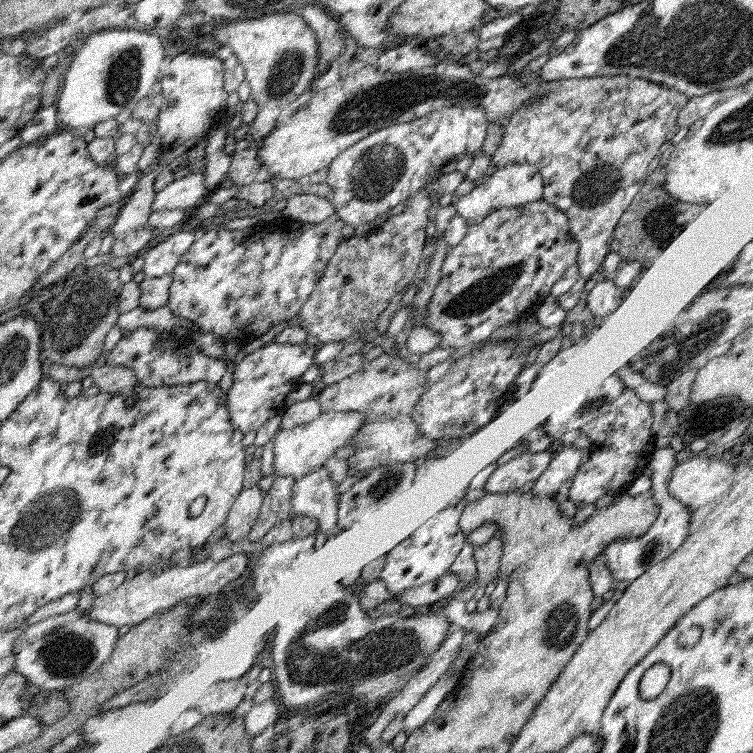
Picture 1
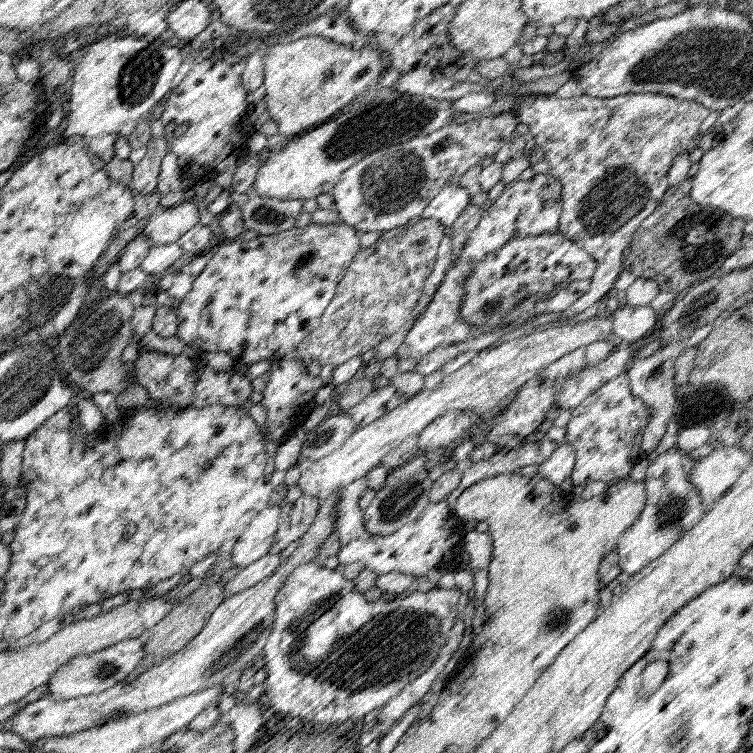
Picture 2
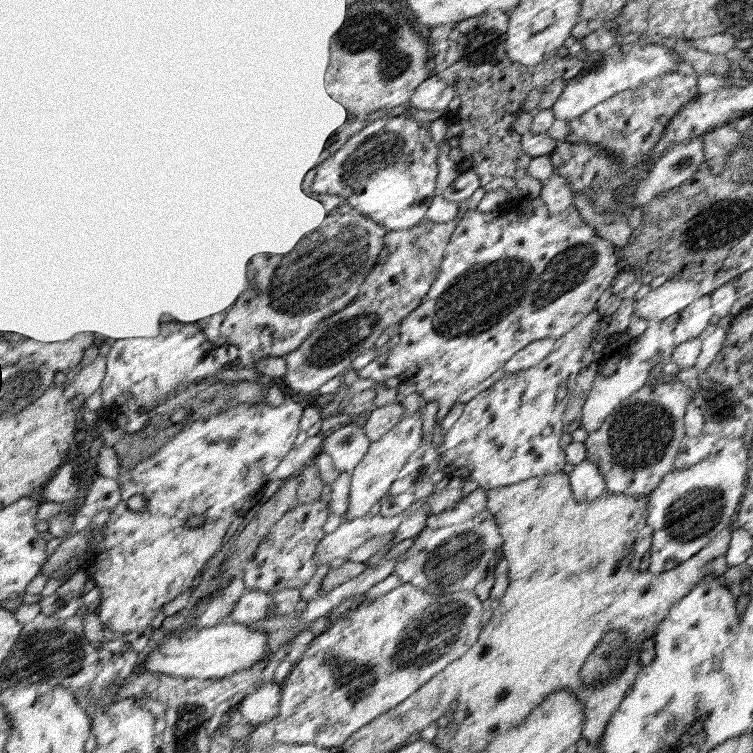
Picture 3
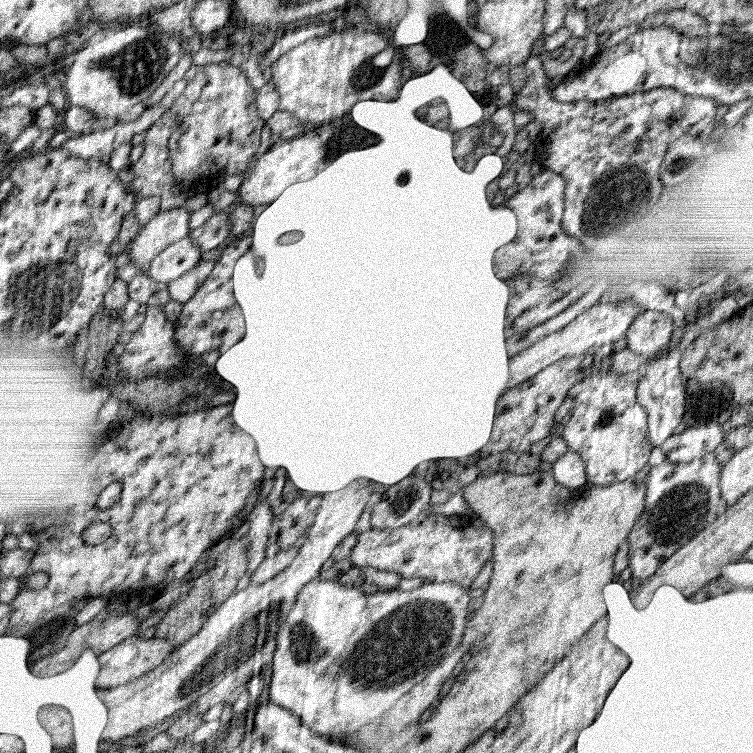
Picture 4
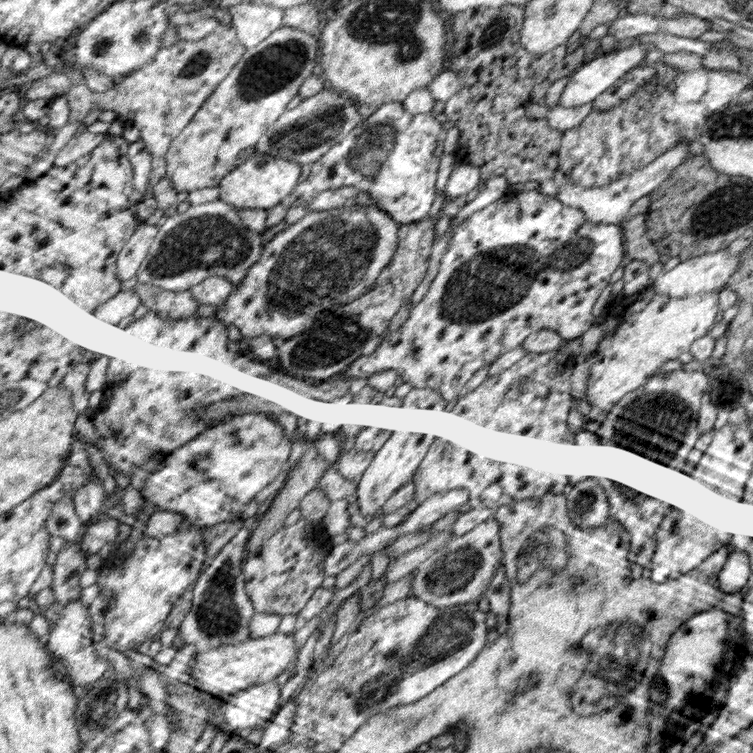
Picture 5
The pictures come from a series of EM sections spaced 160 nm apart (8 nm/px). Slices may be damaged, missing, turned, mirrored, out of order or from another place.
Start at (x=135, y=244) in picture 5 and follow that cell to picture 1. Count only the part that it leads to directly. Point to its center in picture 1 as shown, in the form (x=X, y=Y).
(x=184, y=193)

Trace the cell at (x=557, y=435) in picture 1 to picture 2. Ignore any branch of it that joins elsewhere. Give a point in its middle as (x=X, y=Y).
(x=587, y=381)

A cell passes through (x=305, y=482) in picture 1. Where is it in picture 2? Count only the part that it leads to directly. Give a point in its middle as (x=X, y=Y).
(x=432, y=543)

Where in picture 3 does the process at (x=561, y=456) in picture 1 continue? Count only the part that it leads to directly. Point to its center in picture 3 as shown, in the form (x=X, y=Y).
(x=587, y=481)

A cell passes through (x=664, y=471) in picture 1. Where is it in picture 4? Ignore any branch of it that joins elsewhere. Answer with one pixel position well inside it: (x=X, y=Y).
(x=682, y=499)

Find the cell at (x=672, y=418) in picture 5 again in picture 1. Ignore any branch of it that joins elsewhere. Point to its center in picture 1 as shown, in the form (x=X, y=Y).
(x=629, y=419)

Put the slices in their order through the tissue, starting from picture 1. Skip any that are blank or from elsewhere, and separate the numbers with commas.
1, 2, 4, 3, 5

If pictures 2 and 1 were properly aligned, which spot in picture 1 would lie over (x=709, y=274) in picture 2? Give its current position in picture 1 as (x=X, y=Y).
(x=725, y=292)

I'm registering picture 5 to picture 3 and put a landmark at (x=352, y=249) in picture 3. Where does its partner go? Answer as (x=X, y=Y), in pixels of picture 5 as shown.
(x=353, y=244)

